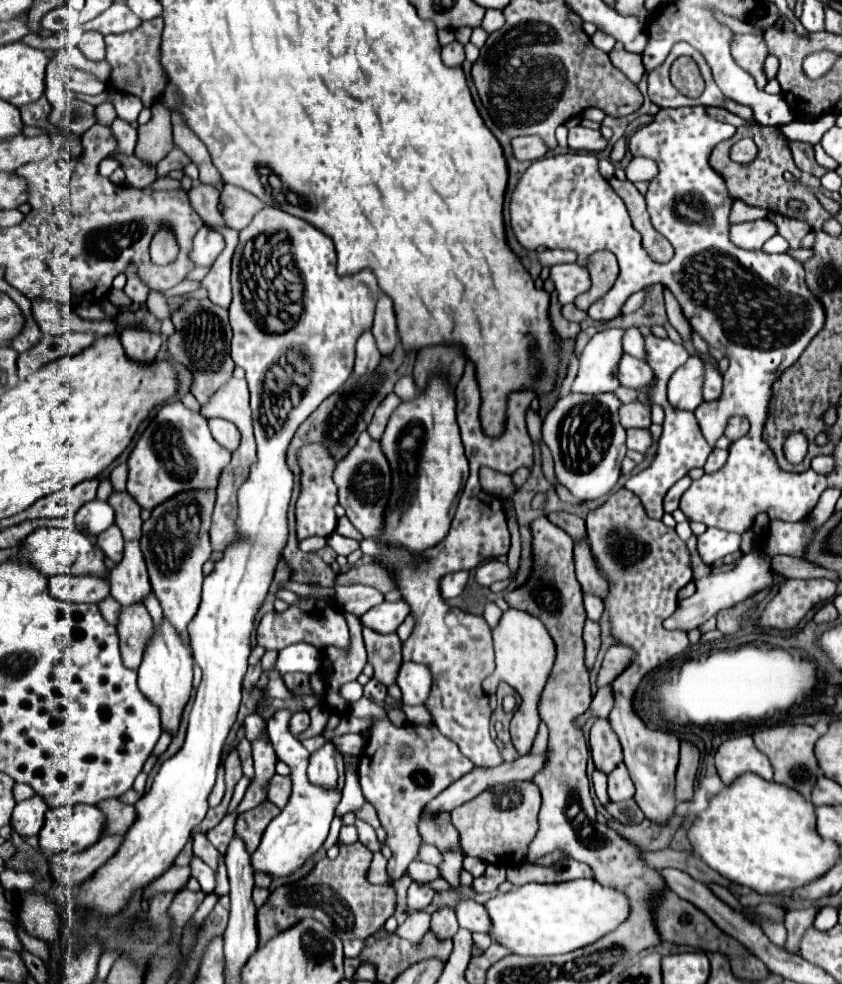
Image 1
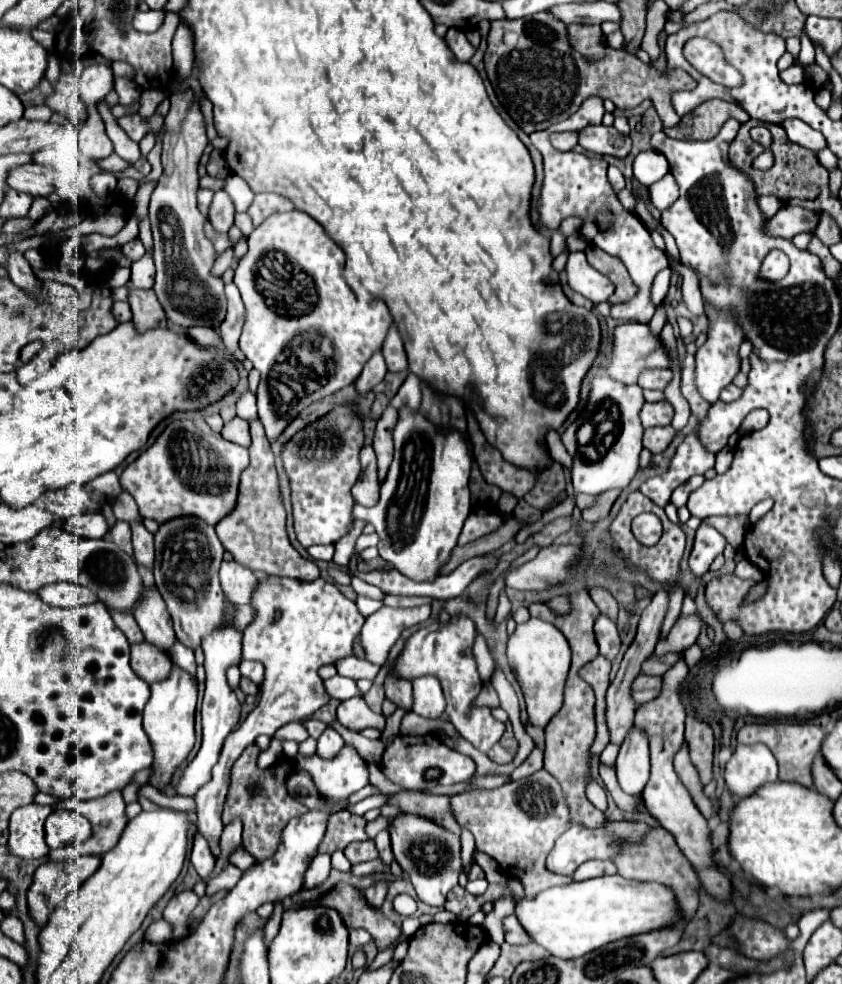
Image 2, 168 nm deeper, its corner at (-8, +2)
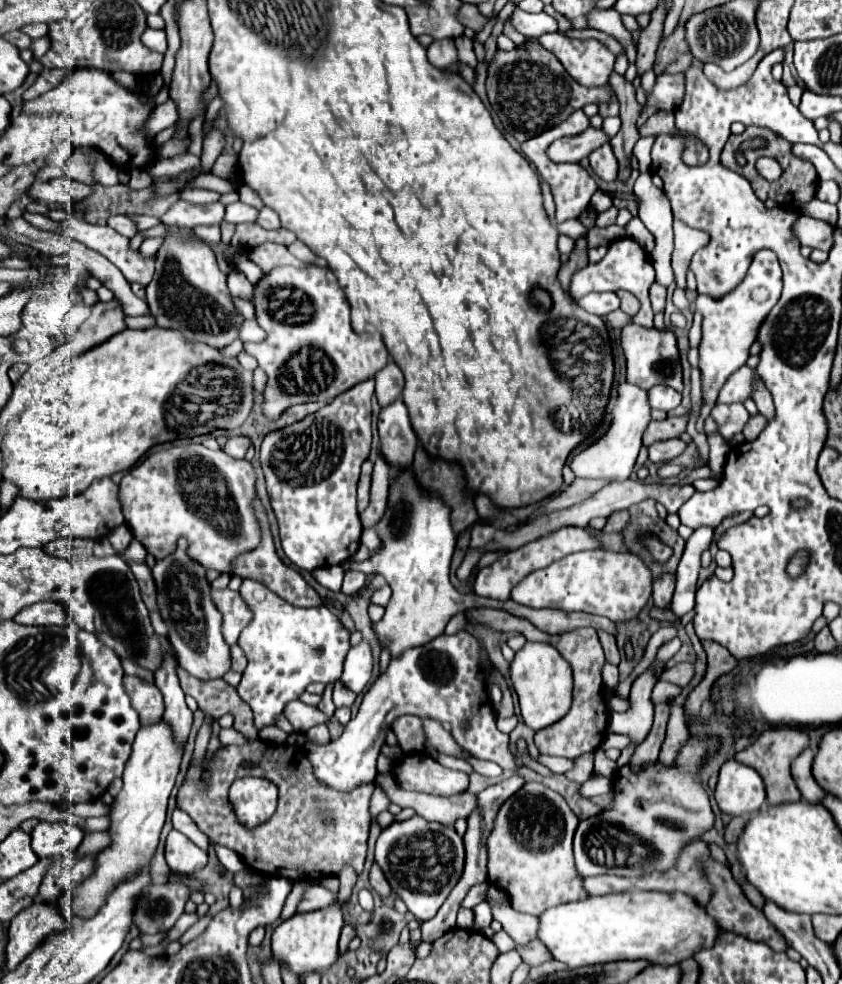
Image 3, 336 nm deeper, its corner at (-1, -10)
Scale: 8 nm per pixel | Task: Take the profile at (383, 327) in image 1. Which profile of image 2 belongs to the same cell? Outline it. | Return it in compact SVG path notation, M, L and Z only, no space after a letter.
M396 326L390 328L390 332L384 340L384 346L382 346L382 354L384 354L384 360L386 360L388 372L404 372L408 368L406 352L404 352L402 338L400 338Z

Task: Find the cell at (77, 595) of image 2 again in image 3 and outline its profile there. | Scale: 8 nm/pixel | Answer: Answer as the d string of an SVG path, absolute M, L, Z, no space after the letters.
M37 602L33 606L25 606L25 610L15 616L15 622L33 626L67 626L67 616L67 610L57 602Z

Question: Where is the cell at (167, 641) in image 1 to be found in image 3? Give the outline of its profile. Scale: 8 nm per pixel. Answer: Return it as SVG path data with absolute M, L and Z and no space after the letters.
M165 720L141 726L133 742L133 752L125 764L123 790L113 802L111 828L109 828L113 836L113 844L99 852L97 858L99 864L93 876L81 882L81 888L77 886L73 890L75 900L65 900L65 898L59 900L61 914L65 916L65 920L71 920L73 916L83 916L83 918L93 916L101 906L101 902L105 902L105 896L109 894L109 890L113 890L113 886L121 884L121 880L125 880L129 874L135 874L141 866L149 864L165 822L167 798L175 786L183 750L185 750L183 744L175 740L173 728Z

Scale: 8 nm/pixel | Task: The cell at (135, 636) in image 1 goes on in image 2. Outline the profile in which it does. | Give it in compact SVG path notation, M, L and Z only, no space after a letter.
M140 642L132 646L132 670L148 684L168 678L168 670L172 670L170 658L148 642Z

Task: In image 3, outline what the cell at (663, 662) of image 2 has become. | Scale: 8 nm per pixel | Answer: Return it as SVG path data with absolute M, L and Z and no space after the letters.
M683 662L683 664L677 664L673 668L665 668L659 680L671 682L671 684L677 684L677 686L685 686L693 678L693 674L695 674L693 664L685 664Z

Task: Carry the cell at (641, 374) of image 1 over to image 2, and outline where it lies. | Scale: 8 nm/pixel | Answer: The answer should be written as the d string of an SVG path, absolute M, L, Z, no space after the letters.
M656 368L656 370L644 370L638 378L638 386L648 390L664 390L672 380L672 370Z

